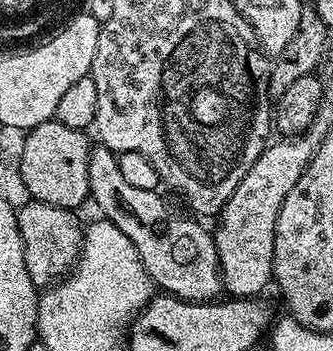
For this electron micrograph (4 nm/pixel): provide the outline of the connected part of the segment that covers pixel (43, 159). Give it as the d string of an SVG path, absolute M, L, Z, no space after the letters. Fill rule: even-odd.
M56 119L39 123L24 134L25 142L21 145L21 162L18 163L17 169L21 172L21 181L32 200L74 211L80 210L80 205L90 200L91 141L85 136L82 130L63 127L63 123Z

